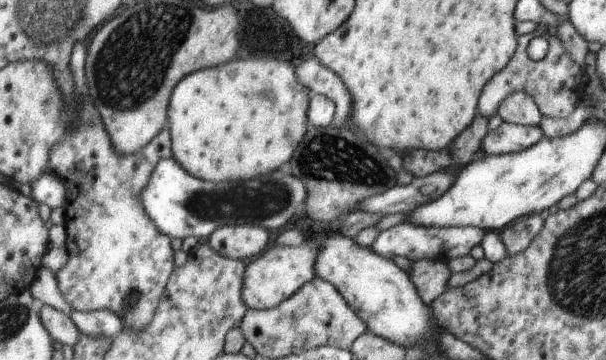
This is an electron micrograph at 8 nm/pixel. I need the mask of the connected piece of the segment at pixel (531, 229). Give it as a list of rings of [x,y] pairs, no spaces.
[[[539,213],[517,220],[515,224],[506,226],[500,234],[501,242],[507,248],[508,256],[517,256],[519,252],[527,250],[527,246],[543,228],[544,220]]]

